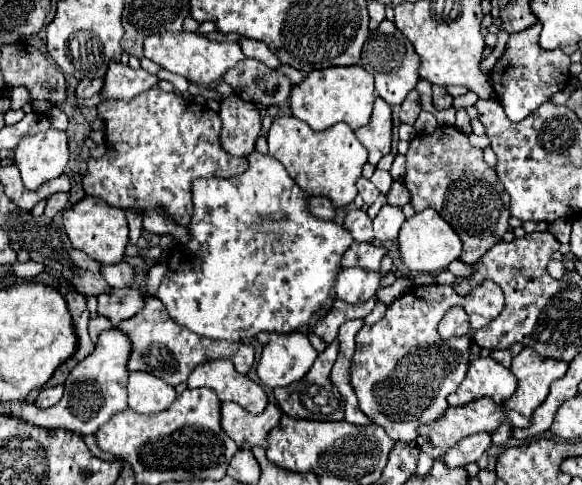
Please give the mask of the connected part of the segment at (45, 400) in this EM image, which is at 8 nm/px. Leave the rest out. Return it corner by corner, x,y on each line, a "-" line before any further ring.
57,385
57,387
45,387
41,393
39,393
39,397
37,397
37,407
41,407
41,409
47,409
47,407
53,407
53,405
57,405
59,401
61,401
61,397
63,397
63,385

